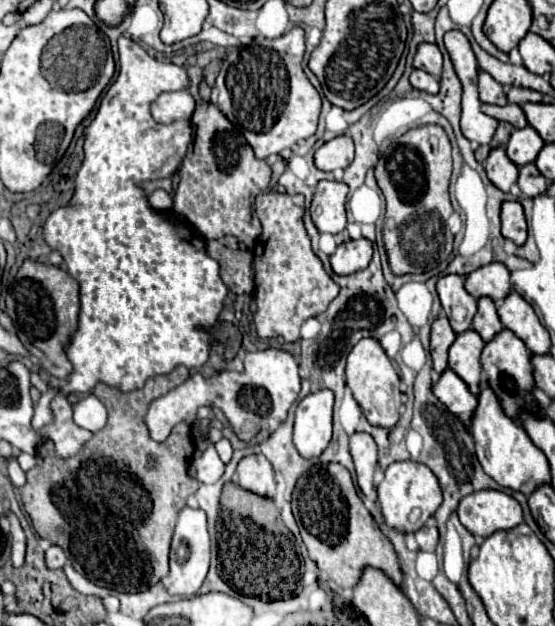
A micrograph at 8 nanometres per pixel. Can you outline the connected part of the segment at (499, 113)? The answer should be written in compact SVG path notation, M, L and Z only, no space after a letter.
M482 104L482 110L484 114L496 118L496 120L504 120L504 122L510 122L514 128L524 128L528 122L526 122L526 116L522 112L522 108L518 104L506 104L506 106L494 106L494 104Z

